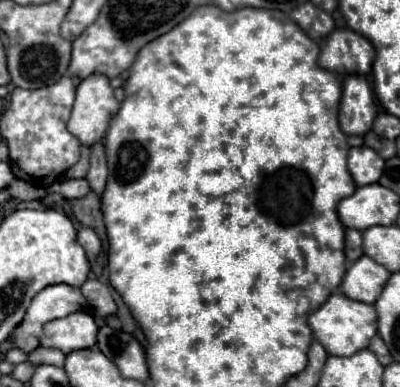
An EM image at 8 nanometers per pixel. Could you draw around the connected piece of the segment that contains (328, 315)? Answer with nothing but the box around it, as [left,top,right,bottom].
[309,293,377,357]

